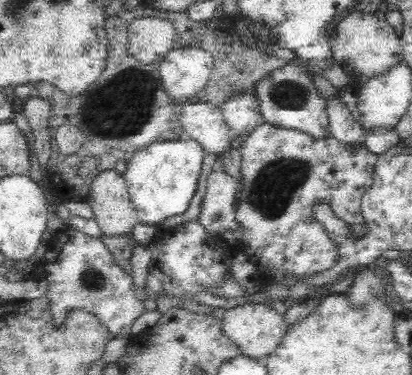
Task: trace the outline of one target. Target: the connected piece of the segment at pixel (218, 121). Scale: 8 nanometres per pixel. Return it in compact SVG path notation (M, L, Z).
M202 102L185 104L176 124L184 128L180 130L184 137L196 140L206 154L218 156L220 152L230 148L232 138L229 126L219 105Z

